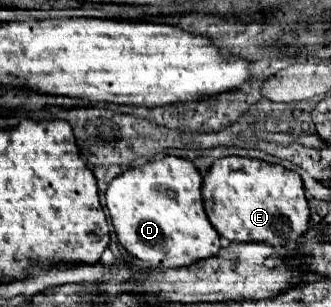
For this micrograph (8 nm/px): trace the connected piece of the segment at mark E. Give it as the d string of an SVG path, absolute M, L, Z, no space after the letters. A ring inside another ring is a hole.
M224 157L214 161L214 165L204 175L204 187L202 187L204 207L210 223L214 229L224 235L228 241L240 241L240 243L268 243L276 249L290 247L298 241L298 237L308 229L310 221L310 209L308 201L304 197L304 185L296 171L286 169L282 165L272 165L258 159L248 157Z

